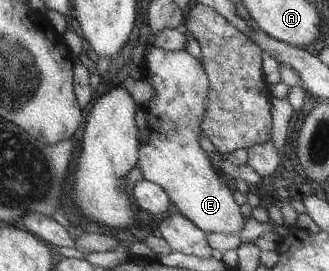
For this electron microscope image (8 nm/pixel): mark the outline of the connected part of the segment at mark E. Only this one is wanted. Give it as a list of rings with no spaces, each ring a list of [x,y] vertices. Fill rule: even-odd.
[[[149,45],[143,58],[141,73],[142,78],[147,80],[155,91],[147,106],[143,107],[141,119],[145,140],[138,149],[137,165],[141,169],[143,179],[159,185],[167,193],[177,212],[187,217],[205,234],[212,232],[238,234],[246,218],[240,213],[238,205],[232,198],[232,192],[216,175],[208,155],[198,142],[198,137],[203,133],[200,122],[207,109],[208,81],[203,65],[186,50],[173,52]]]

